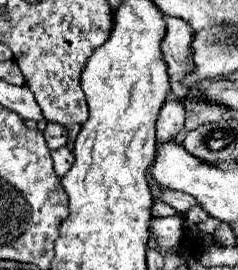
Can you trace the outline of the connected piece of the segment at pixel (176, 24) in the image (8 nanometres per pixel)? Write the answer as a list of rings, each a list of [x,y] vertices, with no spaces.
[[[165,16],[165,20],[167,20],[167,34],[161,42],[161,50],[169,66],[173,96],[177,100],[185,100],[185,96],[189,96],[189,86],[185,86],[183,80],[195,70],[193,46],[191,46],[193,30],[183,20],[171,16]]]

